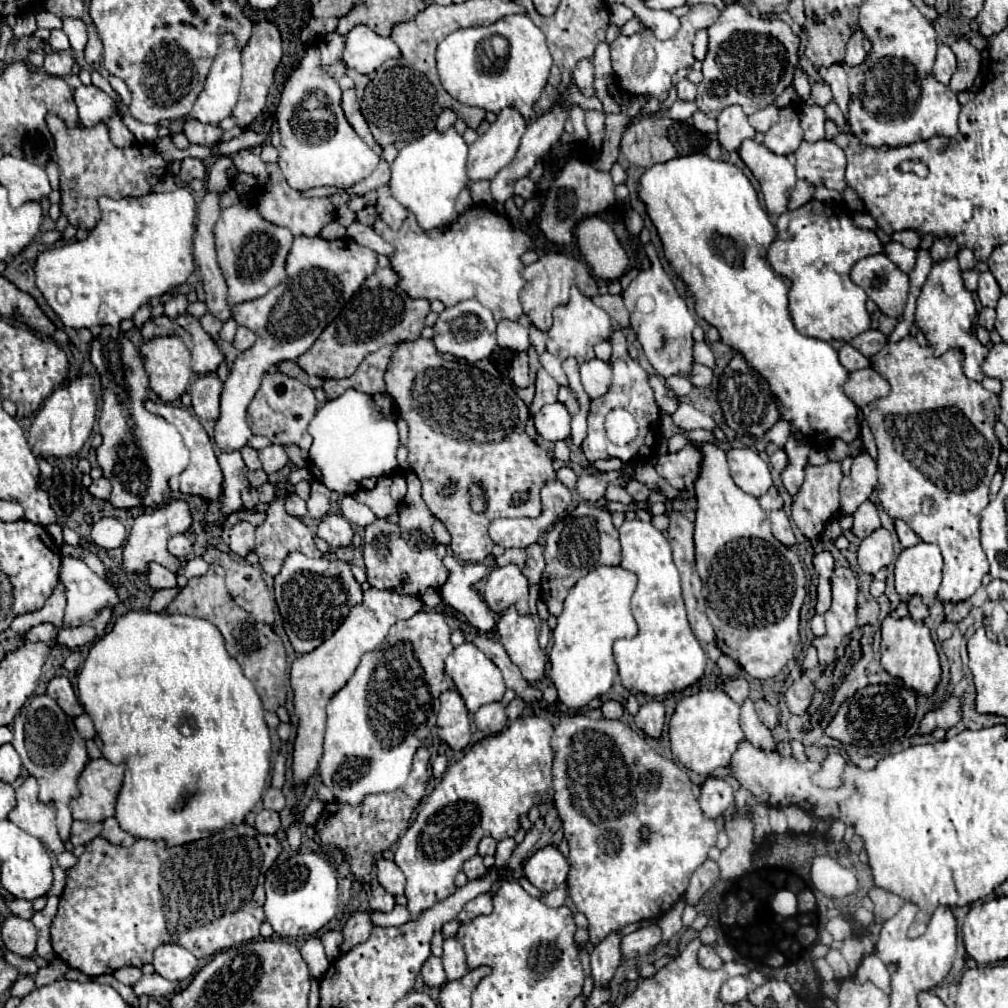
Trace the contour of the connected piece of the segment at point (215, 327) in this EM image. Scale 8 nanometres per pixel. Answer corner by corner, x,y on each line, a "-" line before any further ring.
211,313
203,315
203,317
201,317
201,323
203,323
203,329
205,329
207,333
211,333
211,335
217,335
217,333
221,331
221,327
223,327
223,323
221,323
219,319
215,319

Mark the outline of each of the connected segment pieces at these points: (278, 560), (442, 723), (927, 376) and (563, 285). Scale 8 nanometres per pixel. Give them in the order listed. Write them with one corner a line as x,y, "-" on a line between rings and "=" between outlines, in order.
277,487
275,499
269,503
269,509
267,509
267,519
265,519
263,525
257,527
257,547
255,547
255,553
257,553
259,559
261,559
263,571
269,573
269,575
273,575
273,577
281,571
283,561
285,561
287,555
293,553
293,551
299,551
299,553
303,553
303,555
307,555
307,557
319,557
319,555
321,555
319,549
315,547
315,541
313,541
315,535
313,535
313,531
311,531
301,519
295,519
295,517
287,515
287,511
285,511
285,507
283,507
287,495
289,495
289,489
=
445,691
441,695
437,733
453,751
461,751
471,743
469,713
457,691
=
907,335
897,343
887,341
869,361
891,385
887,397
877,399
863,409
863,417
875,435
879,451
879,501
889,517
903,519
925,543
935,543
941,549
945,567
939,599
943,603
969,599
977,587
981,587
983,575
989,573
989,563
979,543
979,513
989,503
989,483
997,471
1001,453
999,439
993,431
1001,413
999,397
987,391
981,383
965,377
961,349
949,349
941,357
935,357
933,347
917,345
913,335
=
561,253
543,255
537,263
525,267
523,277
527,281
527,285
523,287
523,291
519,295
521,305
523,305
523,313
531,319
531,323
537,329
543,329
543,331
549,331
549,327
551,327
551,311
555,307
559,307
559,305
567,305
569,303
569,289
573,285
577,285
579,291
585,297
595,297
597,295
597,281
591,275
589,267
583,261
581,261
581,267
579,267
577,259
561,255

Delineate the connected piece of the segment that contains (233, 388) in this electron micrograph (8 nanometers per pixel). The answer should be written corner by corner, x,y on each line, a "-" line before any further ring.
297,237
287,257
287,279
273,287
267,295
233,305
231,315
239,325
255,331
257,341
247,351
239,353
221,395
221,415
215,425
215,443
219,449
233,451
247,445
253,437
247,425
247,405
257,393
263,375
269,367
281,361
293,361
305,353
321,331
341,313
343,305
377,269
377,253
353,243
349,237
327,241
323,237

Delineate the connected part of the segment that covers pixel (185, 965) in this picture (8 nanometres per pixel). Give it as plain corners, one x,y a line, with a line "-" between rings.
161,945
155,949
153,967
171,981
183,981
197,971
197,957
181,945

